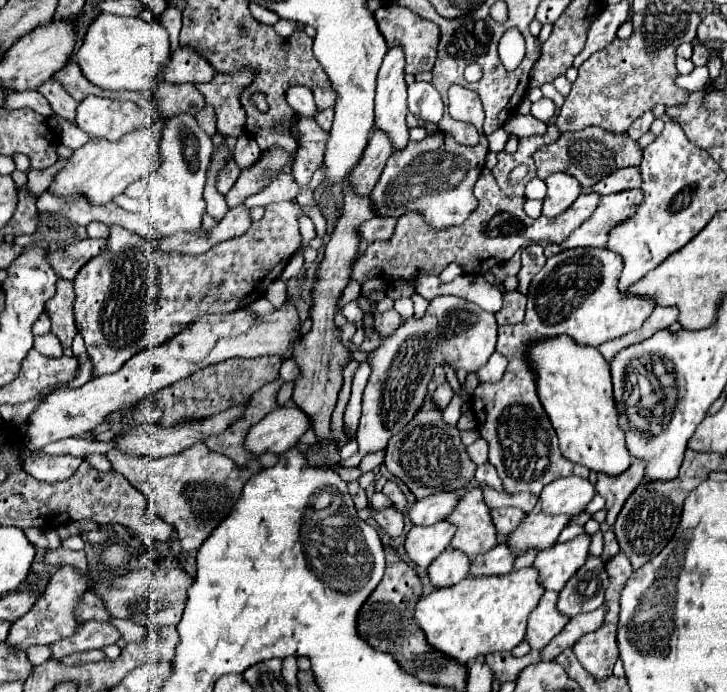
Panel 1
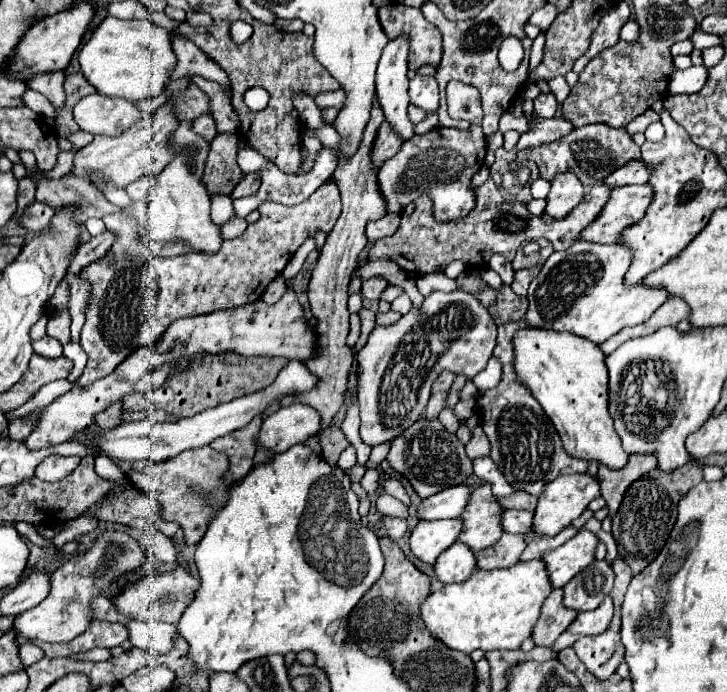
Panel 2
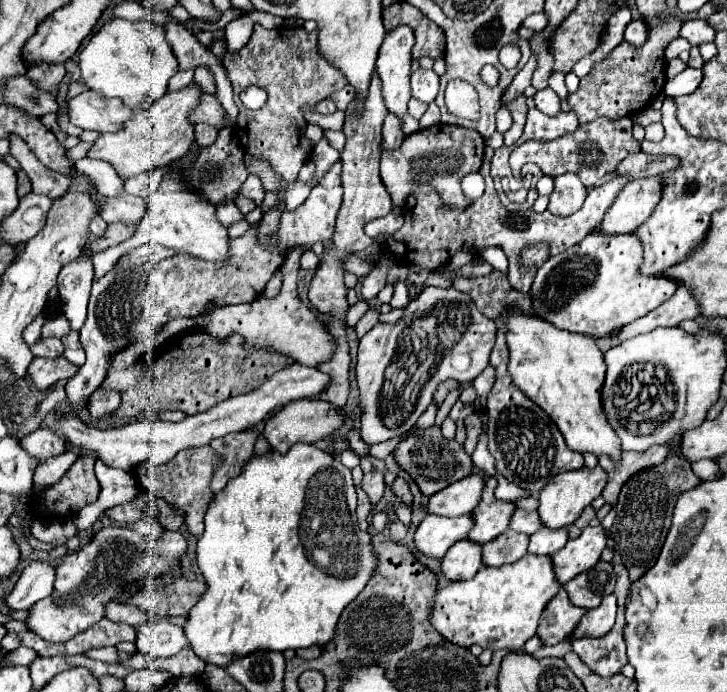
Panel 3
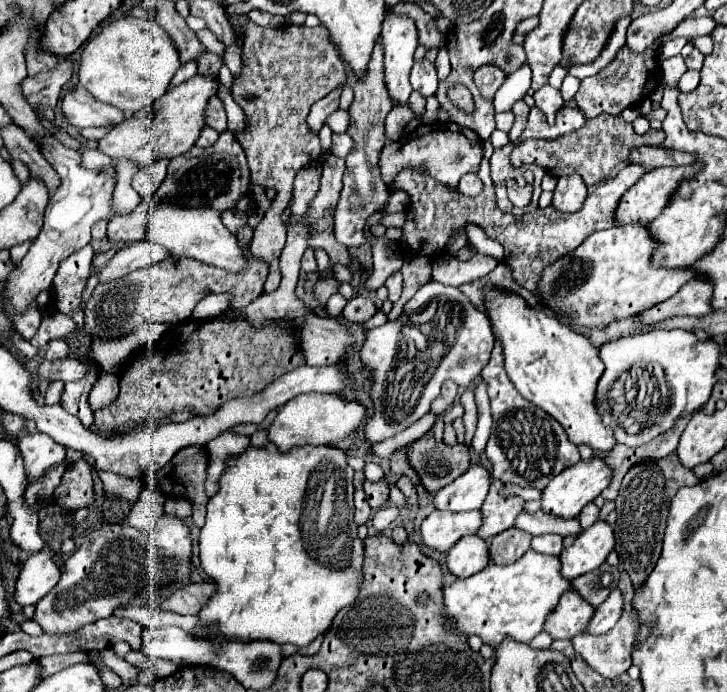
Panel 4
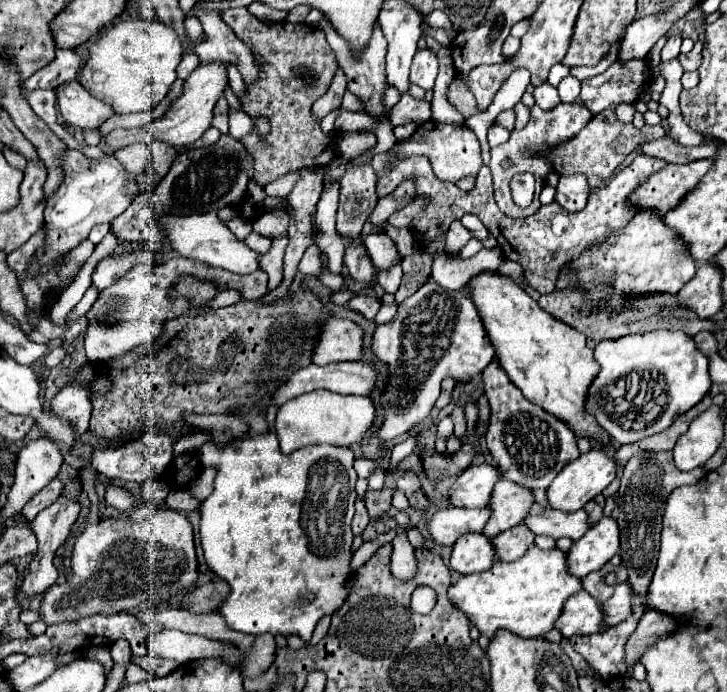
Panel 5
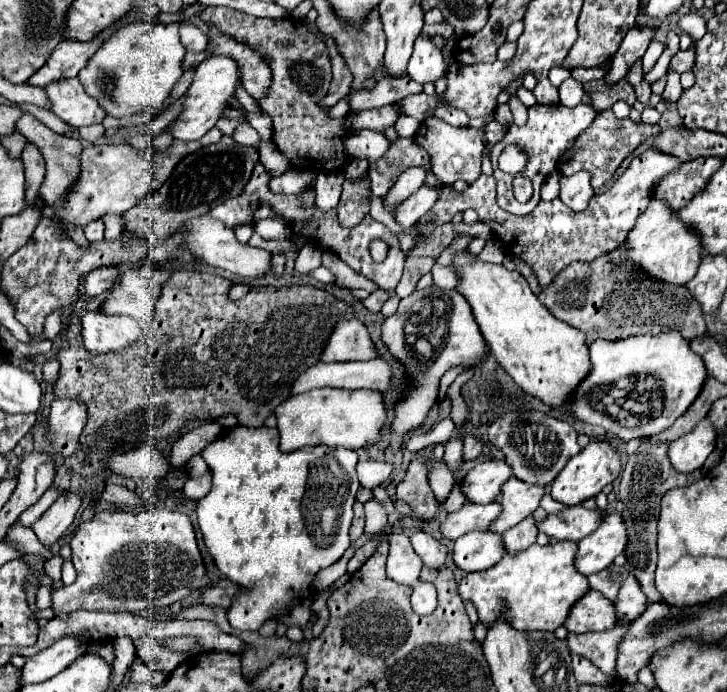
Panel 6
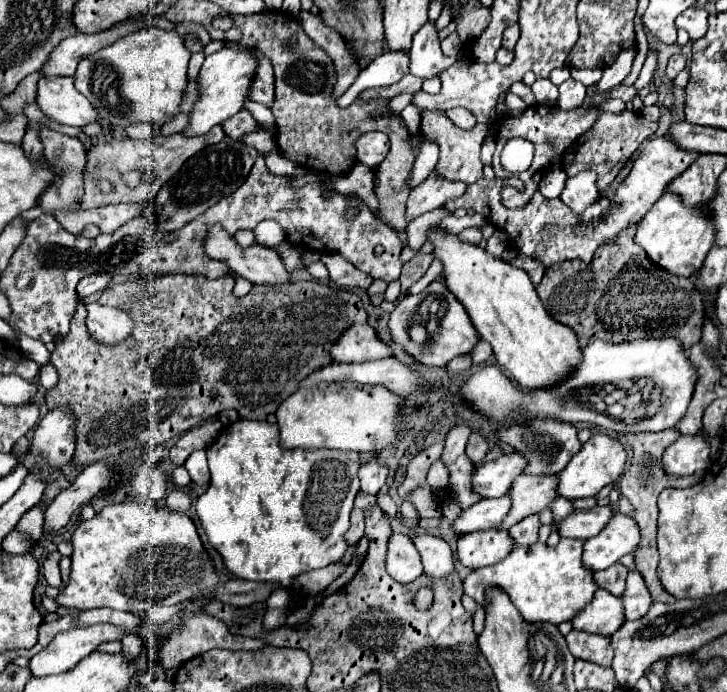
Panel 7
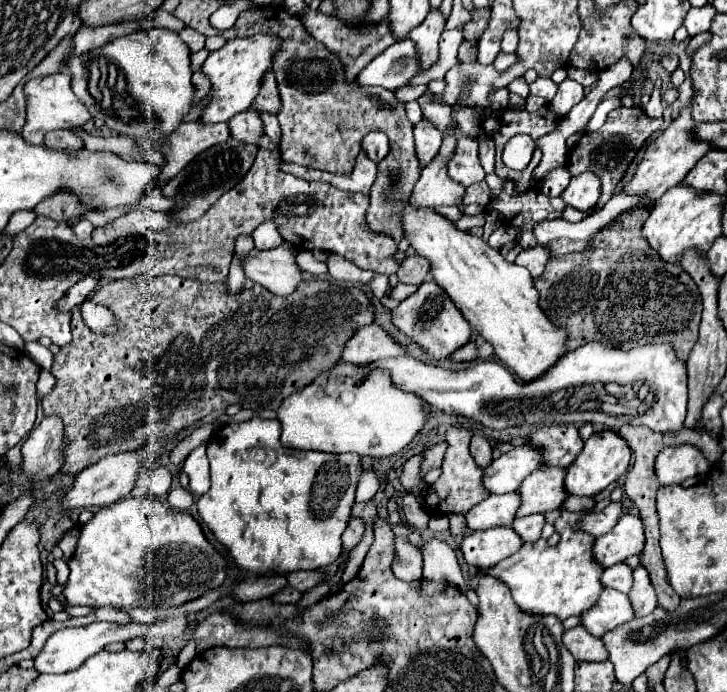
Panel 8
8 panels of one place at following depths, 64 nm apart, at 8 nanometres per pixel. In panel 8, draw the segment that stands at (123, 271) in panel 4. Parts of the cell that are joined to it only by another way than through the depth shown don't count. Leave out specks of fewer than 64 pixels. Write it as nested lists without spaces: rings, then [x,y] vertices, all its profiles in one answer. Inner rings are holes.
[[[90,276],[84,278],[84,280],[80,280],[80,282],[76,282],[76,284],[68,290],[68,296],[64,296],[64,300],[60,300],[60,308],[64,308],[64,310],[70,314],[72,308],[74,308],[74,306],[80,306],[96,286],[98,286],[98,280],[94,280],[94,278],[90,278]]]

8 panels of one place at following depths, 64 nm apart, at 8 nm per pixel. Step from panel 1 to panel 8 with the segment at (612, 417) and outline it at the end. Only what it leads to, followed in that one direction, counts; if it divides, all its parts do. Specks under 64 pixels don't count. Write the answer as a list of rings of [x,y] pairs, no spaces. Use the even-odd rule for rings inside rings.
[[[410,200],[402,206],[400,224],[414,254],[428,260],[432,280],[450,296],[472,328],[494,346],[496,356],[510,372],[528,382],[566,354],[566,332],[556,328],[540,310],[538,292],[526,268],[506,262],[500,250],[494,250],[484,238],[458,230],[436,210],[412,208]]]

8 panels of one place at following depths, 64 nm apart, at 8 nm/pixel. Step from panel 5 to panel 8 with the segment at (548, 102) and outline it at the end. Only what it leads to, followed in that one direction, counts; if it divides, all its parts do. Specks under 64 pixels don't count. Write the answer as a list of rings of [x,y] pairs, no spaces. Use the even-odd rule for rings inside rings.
[[[538,78],[538,80],[534,80],[534,82],[530,84],[530,94],[542,96],[542,98],[546,98],[546,100],[552,100],[554,94],[556,94],[556,90],[558,90],[558,86],[554,84],[552,78]]]

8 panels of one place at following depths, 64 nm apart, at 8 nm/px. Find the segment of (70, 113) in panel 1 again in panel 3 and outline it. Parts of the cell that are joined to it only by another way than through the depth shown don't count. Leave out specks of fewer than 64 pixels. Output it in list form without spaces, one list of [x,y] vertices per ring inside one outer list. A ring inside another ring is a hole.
[[[36,64],[28,70],[28,78],[36,80],[36,84],[44,90],[56,90],[64,74],[64,64]]]

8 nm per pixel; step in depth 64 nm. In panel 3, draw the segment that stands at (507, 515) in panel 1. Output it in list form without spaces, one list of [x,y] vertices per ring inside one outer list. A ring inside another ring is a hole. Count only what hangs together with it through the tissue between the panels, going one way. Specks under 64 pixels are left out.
[[[518,508],[518,510],[514,512],[512,520],[510,520],[510,528],[516,530],[516,532],[534,534],[534,532],[546,528],[546,526],[544,526],[544,522],[540,520],[538,512],[526,512],[526,510],[520,510],[520,508]]]

